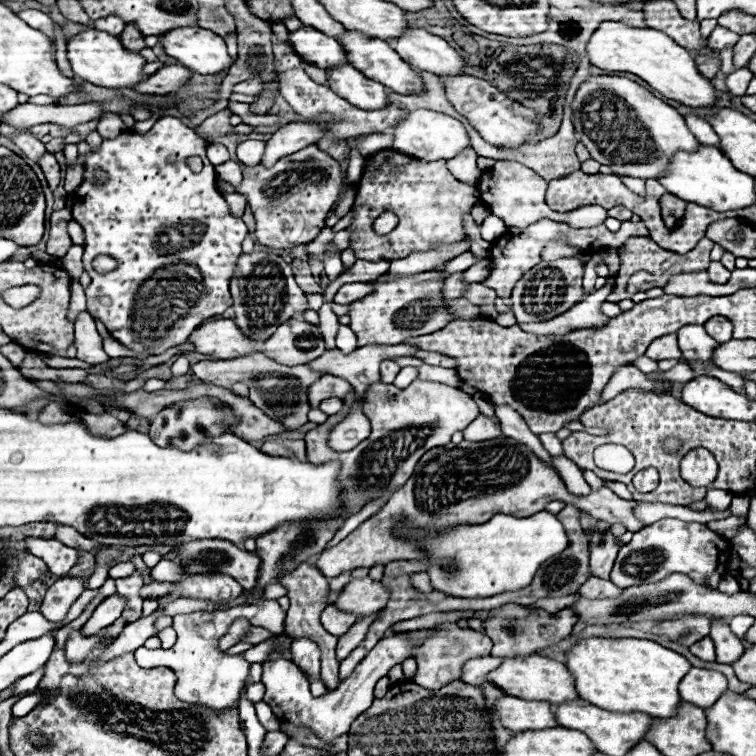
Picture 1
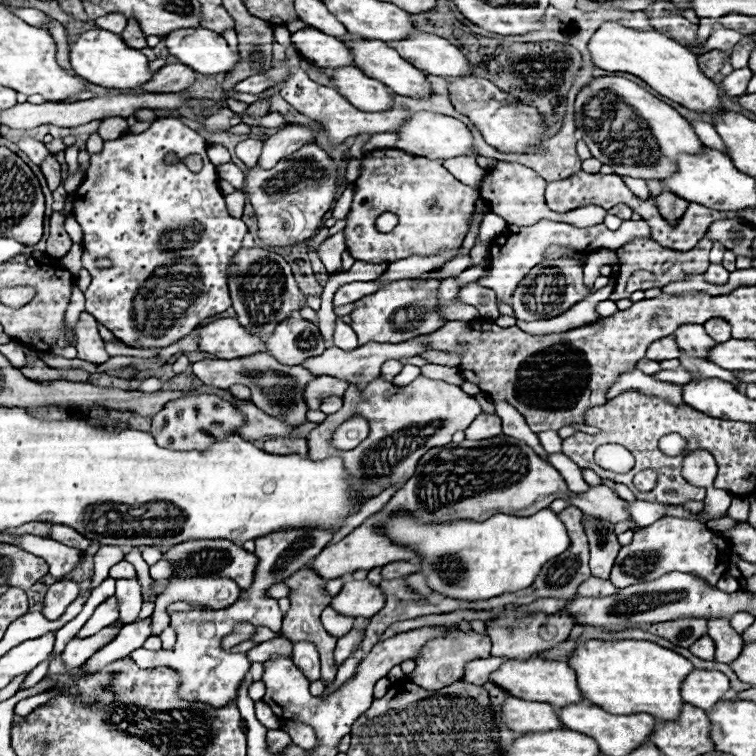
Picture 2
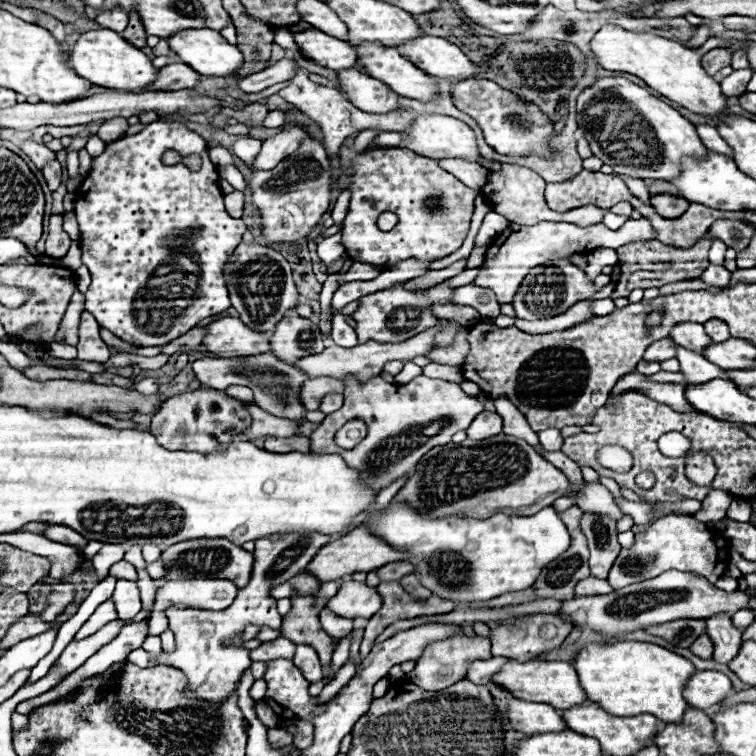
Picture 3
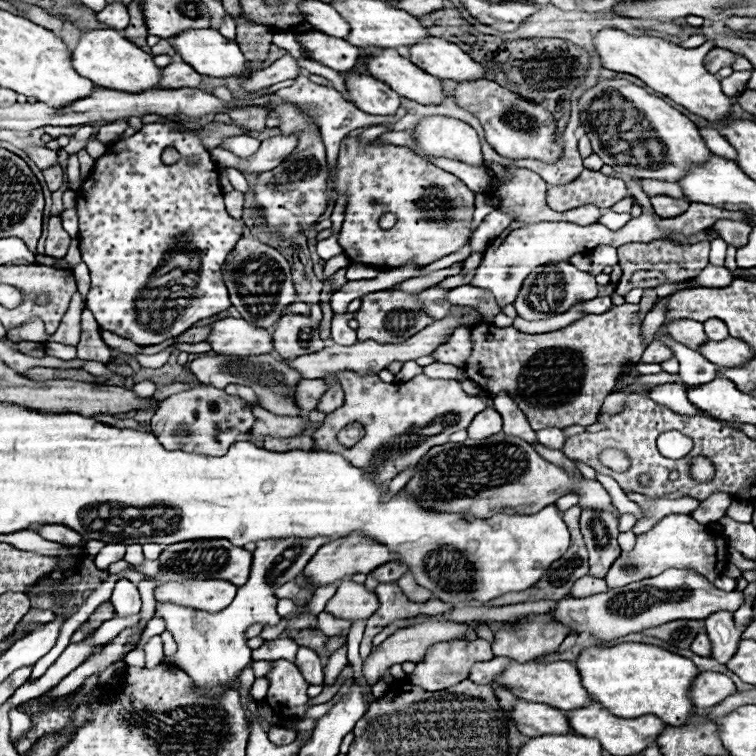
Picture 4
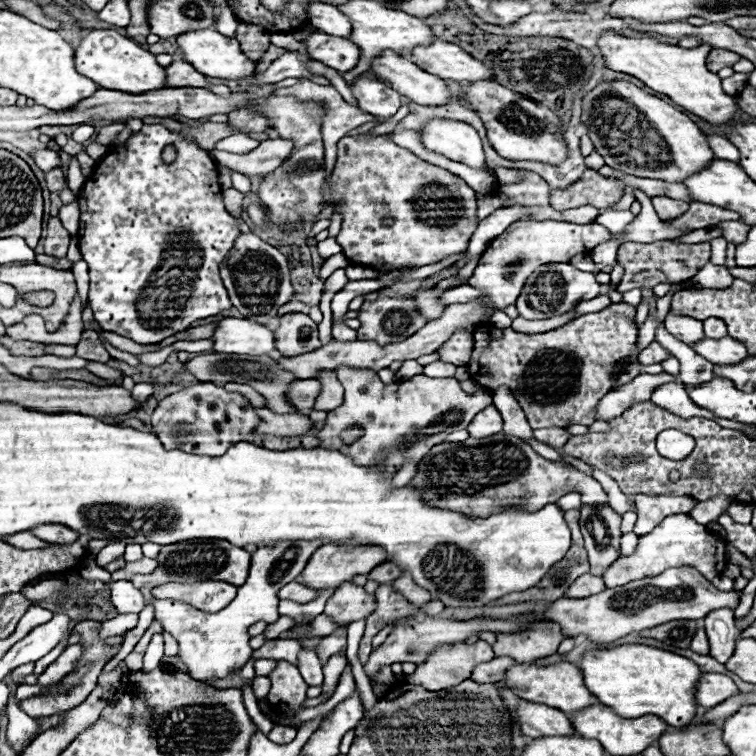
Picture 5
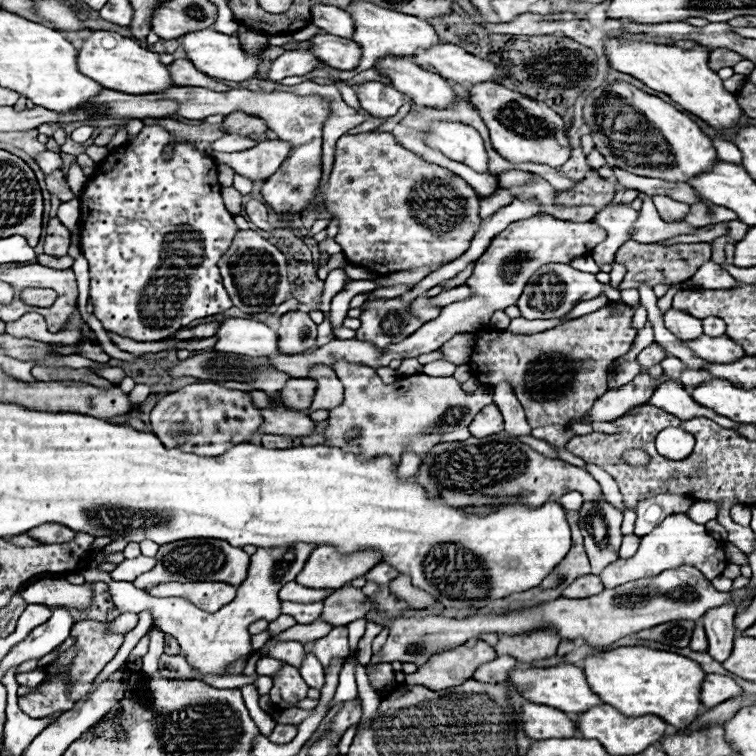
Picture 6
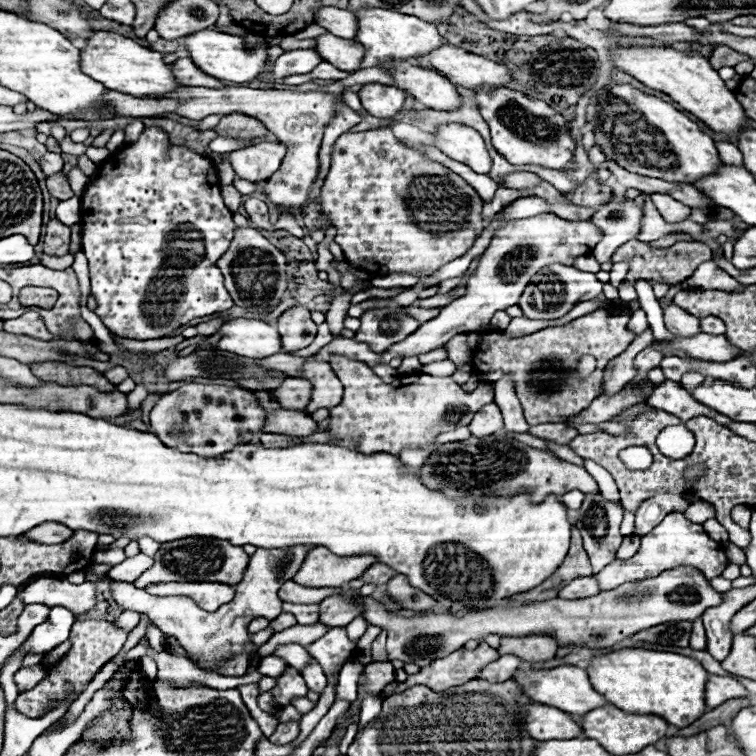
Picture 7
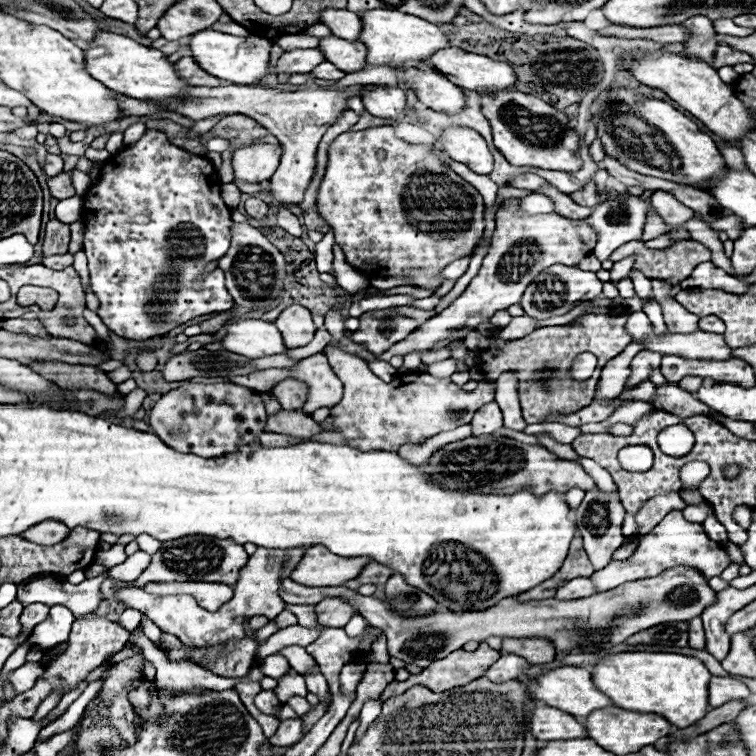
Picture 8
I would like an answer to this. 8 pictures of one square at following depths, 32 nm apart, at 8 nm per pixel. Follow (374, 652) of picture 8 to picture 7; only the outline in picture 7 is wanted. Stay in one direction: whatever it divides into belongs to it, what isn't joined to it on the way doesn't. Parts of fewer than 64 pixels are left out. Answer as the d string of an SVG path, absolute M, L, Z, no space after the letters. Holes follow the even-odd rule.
M382 630L380 636L374 640L372 643L371 655L373 662L385 662L386 660L386 650L385 644L387 640L387 634Z

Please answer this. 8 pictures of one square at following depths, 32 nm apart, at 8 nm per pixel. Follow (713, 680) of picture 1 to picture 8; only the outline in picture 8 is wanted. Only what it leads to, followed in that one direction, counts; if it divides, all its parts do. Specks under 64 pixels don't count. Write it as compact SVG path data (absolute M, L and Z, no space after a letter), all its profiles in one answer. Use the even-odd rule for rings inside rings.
M712 676L708 684L708 704L712 708L722 706L728 700L740 700L740 698L750 698L750 690L740 680Z

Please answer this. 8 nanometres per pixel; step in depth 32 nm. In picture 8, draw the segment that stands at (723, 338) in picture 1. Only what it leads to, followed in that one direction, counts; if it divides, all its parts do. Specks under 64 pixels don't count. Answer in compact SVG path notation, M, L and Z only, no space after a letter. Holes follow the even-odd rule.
M704 316L704 318L700 318L698 326L700 326L700 330L704 330L704 332L724 334L724 322L722 322L720 318L716 318L716 316Z

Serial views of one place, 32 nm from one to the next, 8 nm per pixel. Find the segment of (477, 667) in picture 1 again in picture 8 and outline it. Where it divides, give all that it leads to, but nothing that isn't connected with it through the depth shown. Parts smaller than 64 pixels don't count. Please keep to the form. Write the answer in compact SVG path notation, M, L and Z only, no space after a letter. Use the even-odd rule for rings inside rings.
M504 654L500 656L498 662L494 662L484 676L490 682L508 682L508 680L516 680L520 674L524 674L528 662L516 654Z

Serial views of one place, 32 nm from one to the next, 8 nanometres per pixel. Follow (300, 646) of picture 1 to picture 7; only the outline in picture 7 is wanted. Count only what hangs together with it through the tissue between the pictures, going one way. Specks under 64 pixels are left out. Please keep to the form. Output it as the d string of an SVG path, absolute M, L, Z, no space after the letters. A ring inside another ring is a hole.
M310 658L310 662L302 670L302 676L304 676L304 680L306 680L310 690L314 690L314 692L322 692L324 690L326 676L322 672L322 666L316 662L316 658Z

